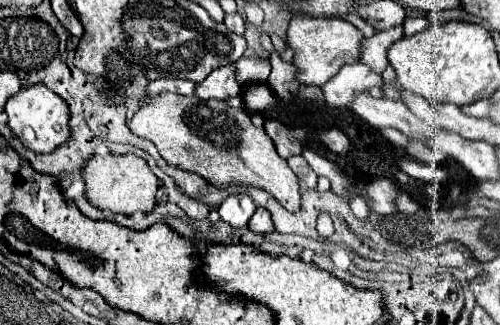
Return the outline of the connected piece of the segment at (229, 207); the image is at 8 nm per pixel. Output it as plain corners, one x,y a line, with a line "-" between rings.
240,194
240,196
228,196
220,208
220,218
230,224
232,228
246,228
250,216
256,212
256,204
252,202
250,196

